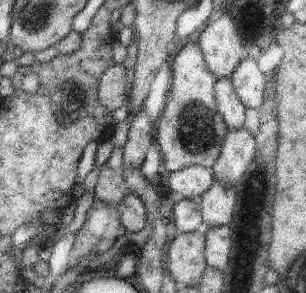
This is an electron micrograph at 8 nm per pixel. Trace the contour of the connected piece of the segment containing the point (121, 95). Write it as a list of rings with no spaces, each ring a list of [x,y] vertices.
[[[115,63],[104,71],[98,87],[99,101],[104,109],[111,113],[128,104],[129,93],[126,90],[126,69],[124,65]]]

